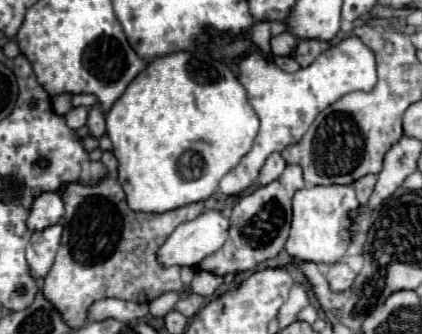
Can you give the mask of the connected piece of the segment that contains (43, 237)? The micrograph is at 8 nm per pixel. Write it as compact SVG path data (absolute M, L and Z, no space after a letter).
M53 225L41 233L33 233L33 237L27 245L27 265L29 265L31 277L39 279L49 273L55 253L59 249L61 231L63 231L61 225Z

